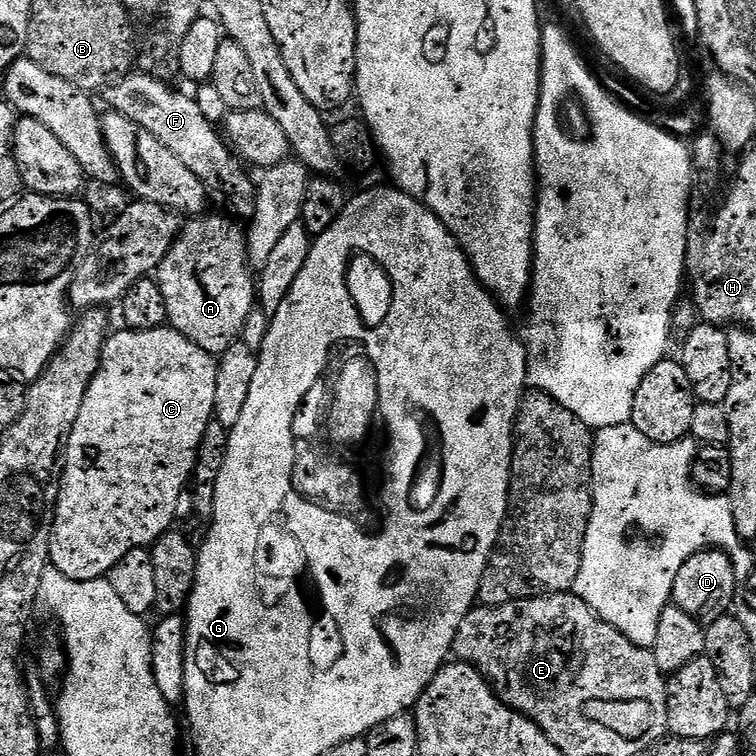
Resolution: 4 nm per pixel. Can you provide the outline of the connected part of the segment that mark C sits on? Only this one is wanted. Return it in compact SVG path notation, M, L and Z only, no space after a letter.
M171 326L141 332L119 331L113 331L104 344L100 369L90 382L90 390L86 390L86 398L82 401L82 411L78 413L78 422L74 422L74 430L70 430L66 447L62 452L62 471L59 473L60 493L56 499L56 517L50 534L48 558L51 567L62 570L66 578L75 580L98 580L107 577L108 571L119 560L126 558L130 550L148 548L155 544L158 538L162 538L162 534L173 531L175 524L172 523L175 522L176 511L180 508L180 495L183 494L184 487L186 487L186 492L196 471L196 455L198 446L202 442L202 434L206 434L206 426L214 420L214 386L218 382L217 357L202 350L202 346L194 346L190 338L186 338Z

